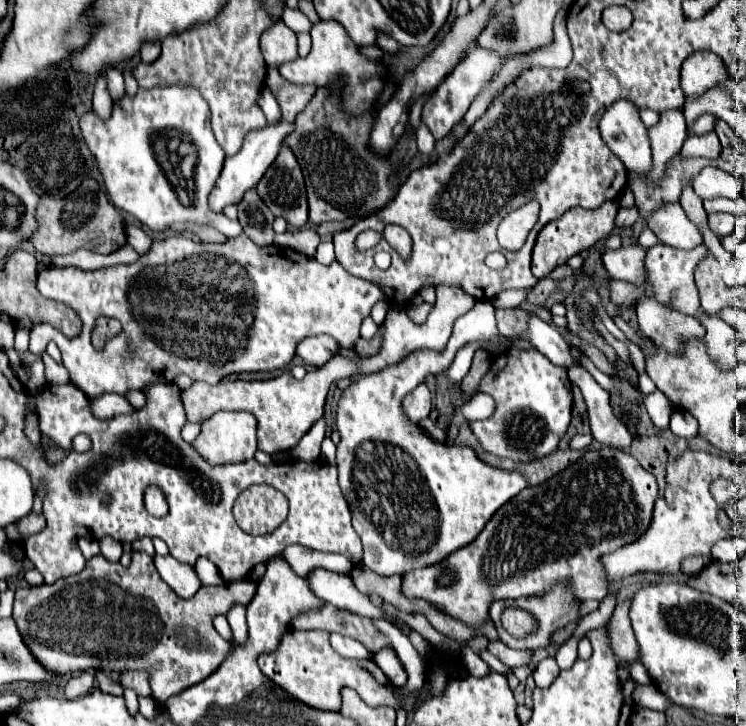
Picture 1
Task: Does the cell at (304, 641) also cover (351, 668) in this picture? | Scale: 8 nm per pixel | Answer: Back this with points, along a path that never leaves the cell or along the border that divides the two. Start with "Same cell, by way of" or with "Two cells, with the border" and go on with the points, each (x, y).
Same cell, by way of (311, 654)

